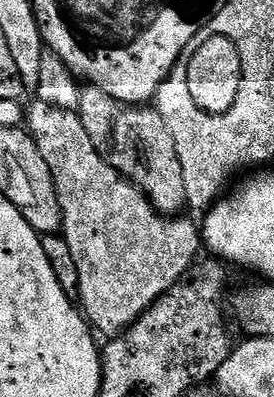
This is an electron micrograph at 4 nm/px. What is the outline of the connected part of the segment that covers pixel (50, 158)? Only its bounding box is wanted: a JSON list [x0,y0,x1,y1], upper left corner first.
[25,99,200,337]

